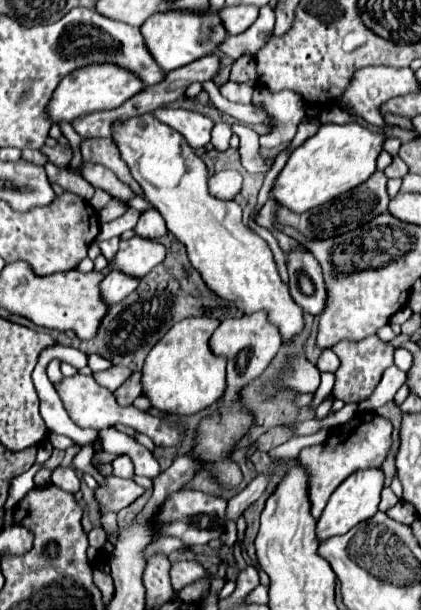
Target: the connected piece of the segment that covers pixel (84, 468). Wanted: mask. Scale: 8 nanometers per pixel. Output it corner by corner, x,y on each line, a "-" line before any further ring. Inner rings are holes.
92,443
81,446
79,453
73,458
73,466
76,468
76,470
81,471
82,473
91,474
99,484
104,484
105,477
101,477
101,474
98,472
98,470
91,464
93,455
94,450

